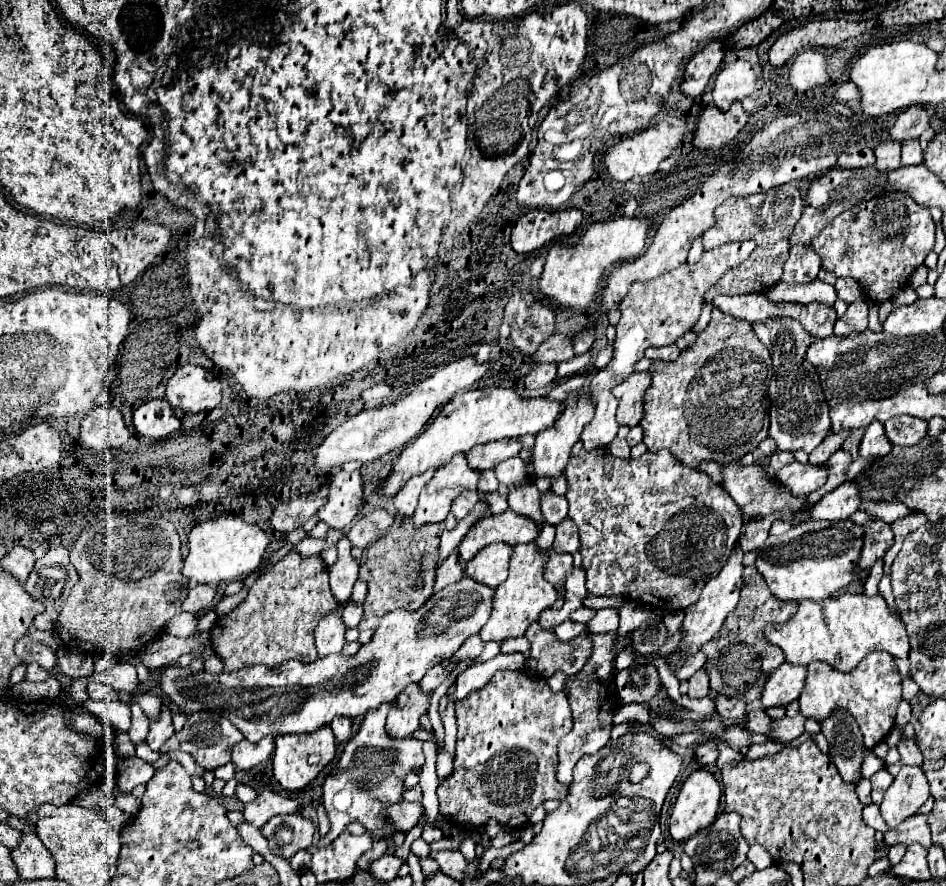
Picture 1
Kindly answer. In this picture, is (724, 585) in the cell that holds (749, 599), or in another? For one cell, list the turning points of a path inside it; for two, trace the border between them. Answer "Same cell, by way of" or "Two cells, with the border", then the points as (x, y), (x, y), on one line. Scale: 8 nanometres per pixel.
Two cells, with the border (699, 651), (705, 642), (713, 639), (720, 632), (726, 617), (737, 607), (739, 594), (743, 587), (743, 570), (746, 567)

